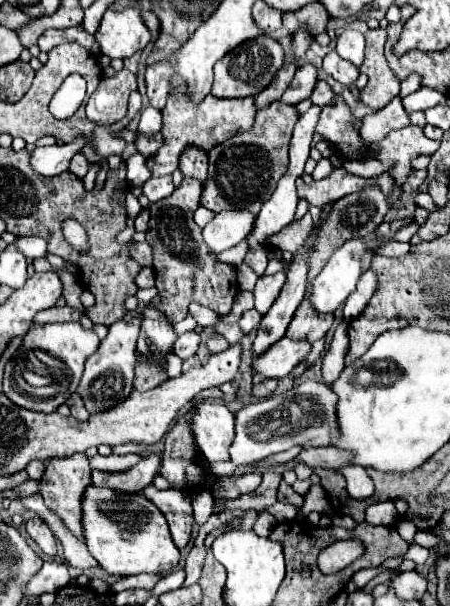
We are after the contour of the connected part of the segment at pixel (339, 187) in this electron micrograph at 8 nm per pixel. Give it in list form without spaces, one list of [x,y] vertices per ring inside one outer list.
[[[333,168],[333,172],[327,178],[311,182],[311,184],[305,184],[301,177],[297,178],[296,188],[299,199],[307,200],[311,206],[323,208],[325,204],[335,202],[335,200],[339,200],[351,192],[359,192],[365,186],[379,184],[383,192],[389,192],[391,182],[393,180],[385,178],[385,174],[375,178],[375,180],[367,180],[361,176],[353,176],[353,174],[345,172],[343,168]]]

